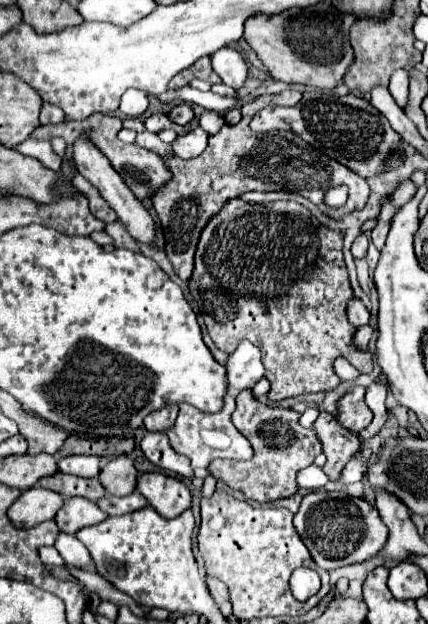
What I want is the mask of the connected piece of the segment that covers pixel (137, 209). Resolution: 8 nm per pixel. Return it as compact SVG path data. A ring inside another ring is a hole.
M79 139L73 145L73 157L75 157L75 165L79 169L79 173L93 185L99 189L101 197L115 209L115 213L119 215L119 221L127 227L127 231L131 233L131 237L137 243L143 245L153 245L155 243L155 223L153 217L149 215L149 211L143 207L143 203L139 199L135 199L133 191L123 183L123 179L119 177L119 173L115 169L111 169L111 163L107 163L105 155L101 151L95 149L95 145L91 145L87 139Z

